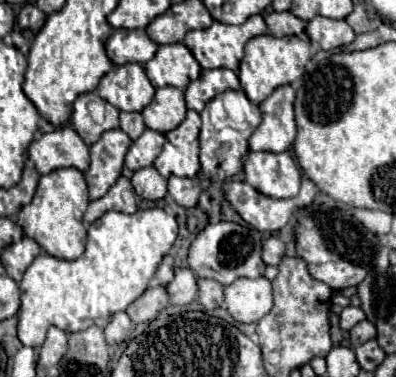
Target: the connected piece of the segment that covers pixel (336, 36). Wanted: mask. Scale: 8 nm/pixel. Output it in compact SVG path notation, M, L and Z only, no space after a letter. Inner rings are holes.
M316 16L308 22L306 34L314 40L322 50L334 50L348 46L354 40L354 30L346 24L346 20L332 20L324 16Z

